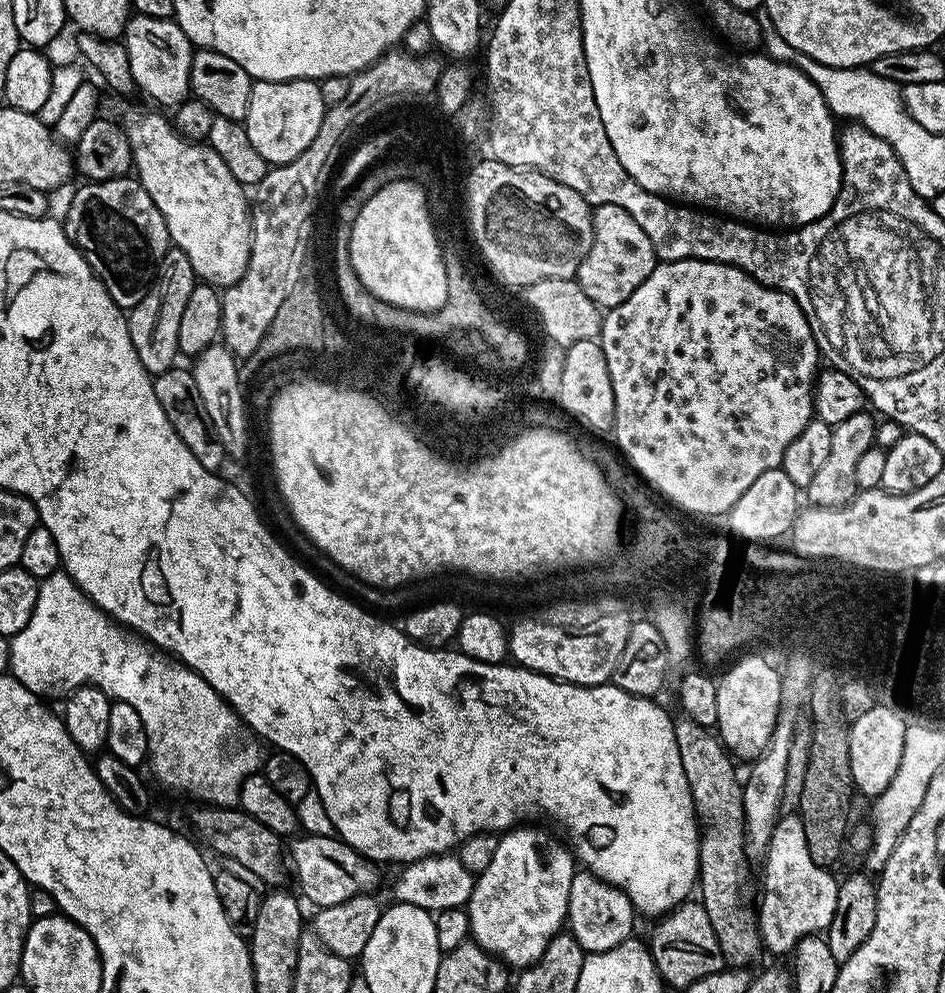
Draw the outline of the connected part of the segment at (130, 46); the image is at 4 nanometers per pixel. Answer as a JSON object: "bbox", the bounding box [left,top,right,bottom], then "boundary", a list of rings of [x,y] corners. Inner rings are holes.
{"bbox":[122,14,193,108],"boundary":[[[134,14],[124,28],[122,43],[127,50],[133,85],[146,92],[161,107],[175,108],[191,93],[190,67],[193,65],[193,44],[185,32],[171,19],[150,18]]]}

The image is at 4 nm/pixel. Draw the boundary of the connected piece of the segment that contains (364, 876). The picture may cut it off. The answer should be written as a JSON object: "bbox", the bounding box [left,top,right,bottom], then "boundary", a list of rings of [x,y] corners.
{"bbox":[286,834,380,909],"boundary":[[[327,834],[328,836],[300,836],[297,835],[291,841],[292,845],[287,845],[286,860],[290,865],[290,872],[296,875],[296,884],[300,887],[299,895],[305,901],[316,904],[317,909],[329,908],[330,906],[338,906],[339,904],[349,903],[357,898],[367,897],[368,892],[372,892],[380,884],[380,872],[373,861],[368,860],[362,854],[358,854],[343,840],[335,835]]]}

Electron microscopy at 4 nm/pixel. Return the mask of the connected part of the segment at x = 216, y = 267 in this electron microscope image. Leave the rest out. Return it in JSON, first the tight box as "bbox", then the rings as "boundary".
{"bbox":[122,112,252,290],"boundary":[[[128,112],[122,119],[124,133],[132,147],[132,163],[140,185],[154,198],[154,206],[162,214],[168,227],[169,241],[190,258],[190,266],[194,266],[197,277],[203,283],[212,285],[217,290],[229,288],[246,274],[246,266],[250,262],[250,246],[252,245],[252,214],[249,197],[244,197],[245,185],[240,184],[226,170],[226,162],[214,154],[214,150],[204,142],[185,140],[175,127],[158,112]]]}

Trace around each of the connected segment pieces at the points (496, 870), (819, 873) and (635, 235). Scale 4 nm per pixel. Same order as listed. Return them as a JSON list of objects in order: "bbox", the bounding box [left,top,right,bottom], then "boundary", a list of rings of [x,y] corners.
[{"bbox":[466,826,578,970],"boundary":[[[517,826],[500,836],[498,850],[494,850],[490,866],[486,866],[486,870],[475,877],[466,905],[471,939],[479,948],[486,950],[512,970],[523,970],[531,964],[537,964],[546,946],[565,927],[570,902],[570,882],[578,871],[573,853],[563,843],[560,845],[550,833],[543,832],[540,828],[528,827],[532,826]]]},{"bbox":[757,813,839,955],"boundary":[[[785,813],[774,827],[763,863],[764,892],[758,902],[757,924],[763,949],[787,955],[802,936],[827,931],[837,912],[839,879],[811,862],[806,850],[805,824],[799,813]]]},{"bbox":[574,205,657,310],"boundary":[[[595,205],[592,249],[578,266],[574,279],[601,310],[607,310],[626,302],[626,298],[630,298],[630,294],[634,294],[634,290],[638,290],[638,286],[642,286],[642,282],[650,278],[657,263],[656,251],[650,238],[646,238],[646,230],[642,230],[642,226],[638,226],[638,222],[634,222],[634,218],[630,218],[630,214],[622,210],[622,206]]]}]

